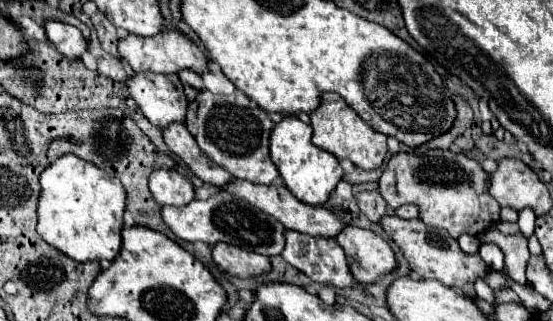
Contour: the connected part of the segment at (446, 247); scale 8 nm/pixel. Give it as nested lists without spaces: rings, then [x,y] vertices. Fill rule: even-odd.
[[[393,213],[385,215],[381,225],[383,225],[385,233],[391,235],[391,239],[401,247],[413,273],[417,273],[423,279],[437,279],[437,281],[445,283],[447,287],[455,287],[455,289],[463,291],[467,297],[477,297],[475,281],[485,279],[489,275],[489,265],[479,255],[463,253],[461,247],[457,245],[457,241],[453,237],[449,237],[449,233],[445,233],[445,229],[429,227],[421,219],[405,221],[405,219],[395,217]]]

